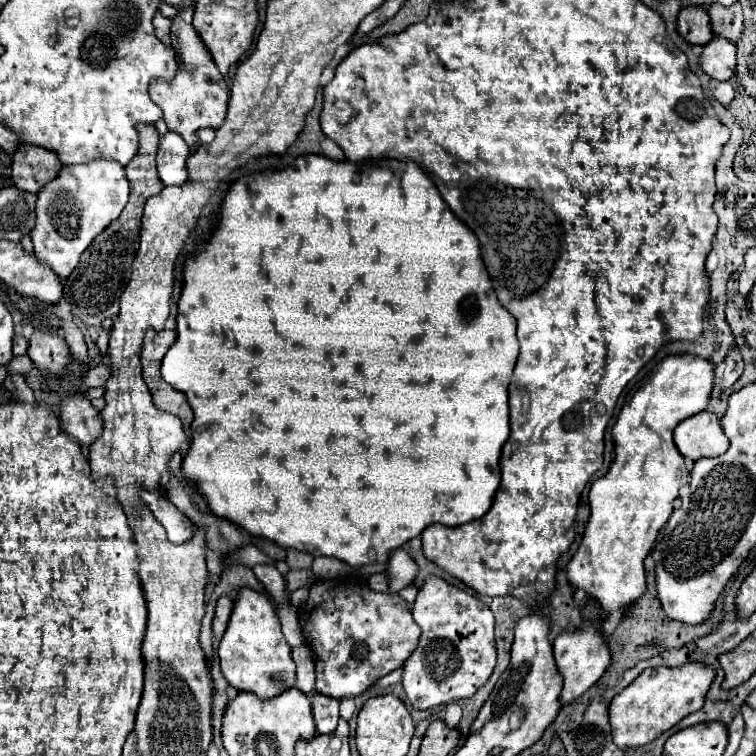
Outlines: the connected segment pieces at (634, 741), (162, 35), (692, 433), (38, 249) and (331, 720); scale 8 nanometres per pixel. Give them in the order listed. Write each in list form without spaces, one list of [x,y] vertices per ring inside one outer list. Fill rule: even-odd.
[[[682,664],[676,668],[646,668],[630,686],[626,686],[620,694],[614,696],[610,704],[610,724],[612,724],[612,738],[618,748],[638,748],[652,740],[656,740],[662,732],[676,726],[684,716],[700,710],[704,706],[708,688],[714,680],[716,672],[712,666],[706,664]]]
[[[156,12],[154,16],[154,28],[156,28],[156,36],[164,42],[164,44],[170,44],[170,24],[172,20],[162,16],[160,12]]]
[[[708,410],[682,420],[674,430],[674,440],[678,440],[680,454],[690,460],[714,458],[728,450],[728,438],[722,432],[720,420]]]
[[[92,160],[78,166],[64,166],[64,172],[38,194],[36,226],[32,230],[34,256],[42,264],[48,264],[58,278],[68,278],[92,240],[122,214],[128,194],[128,178],[124,166],[118,162]]]
[[[314,694],[312,712],[314,712],[316,730],[320,734],[332,734],[336,730],[338,720],[340,720],[338,706],[340,706],[340,702],[336,698],[324,696],[324,694]]]

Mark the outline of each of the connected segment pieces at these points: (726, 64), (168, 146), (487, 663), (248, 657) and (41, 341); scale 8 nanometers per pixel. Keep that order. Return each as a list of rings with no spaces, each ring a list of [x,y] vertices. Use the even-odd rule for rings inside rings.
[[[712,38],[704,46],[700,68],[714,80],[728,80],[736,68],[736,46],[730,40]]]
[[[168,130],[160,138],[156,164],[164,186],[180,186],[188,180],[188,170],[186,170],[188,154],[190,154],[190,148],[180,134]]]
[[[428,576],[412,606],[422,628],[414,654],[404,664],[404,692],[416,710],[428,710],[458,698],[470,698],[488,682],[496,666],[494,614],[476,596],[458,590],[442,578]]]
[[[242,588],[240,596],[234,602],[228,630],[218,646],[224,678],[238,692],[252,692],[262,700],[276,698],[296,682],[296,668],[290,652],[292,648],[282,634],[280,620],[270,600],[260,592]]]
[[[34,332],[28,340],[28,356],[38,370],[48,374],[60,374],[70,364],[68,346],[54,332]]]

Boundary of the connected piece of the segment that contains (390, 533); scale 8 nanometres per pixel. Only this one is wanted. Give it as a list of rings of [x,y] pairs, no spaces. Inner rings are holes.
[[[304,154],[296,158],[296,164],[278,170],[278,172],[262,172],[254,176],[242,176],[238,178],[232,188],[228,190],[220,218],[218,228],[212,236],[212,240],[194,252],[190,260],[184,266],[184,288],[178,302],[178,326],[176,326],[176,342],[170,346],[162,360],[162,378],[176,390],[184,392],[188,396],[188,402],[194,410],[194,422],[192,422],[192,444],[182,460],[182,476],[196,484],[200,496],[208,504],[214,516],[230,520],[238,528],[246,530],[254,538],[270,540],[278,544],[280,548],[294,548],[312,556],[330,556],[344,564],[348,564],[352,570],[358,570],[362,566],[374,564],[374,562],[386,562],[390,552],[400,548],[404,542],[412,540],[414,536],[420,536],[420,532],[430,524],[444,524],[444,526],[460,526],[472,520],[482,518],[488,508],[492,506],[492,496],[498,490],[500,484],[500,454],[502,446],[510,436],[510,422],[508,422],[508,384],[510,376],[518,358],[518,340],[516,340],[516,320],[504,310],[492,290],[490,276],[484,268],[482,256],[480,256],[480,244],[474,236],[474,232],[462,222],[456,220],[448,204],[444,204],[442,196],[438,194],[432,180],[424,174],[422,168],[418,168],[412,162],[398,162],[398,160],[380,160],[376,166],[358,166],[354,162],[336,162],[320,154]]]

